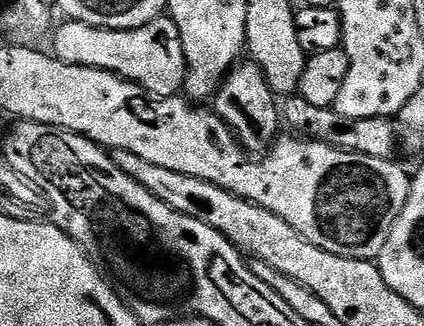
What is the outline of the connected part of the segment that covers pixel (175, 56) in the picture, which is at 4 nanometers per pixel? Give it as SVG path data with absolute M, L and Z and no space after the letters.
M170 16L154 18L149 24L132 30L110 30L84 22L64 21L64 26L58 25L53 32L55 38L54 57L62 62L88 66L98 70L108 70L125 80L137 83L149 93L156 94L159 98L174 98L183 90L183 81L187 75L187 61L185 60L185 48L181 48L181 32L177 32L177 24L173 24Z

